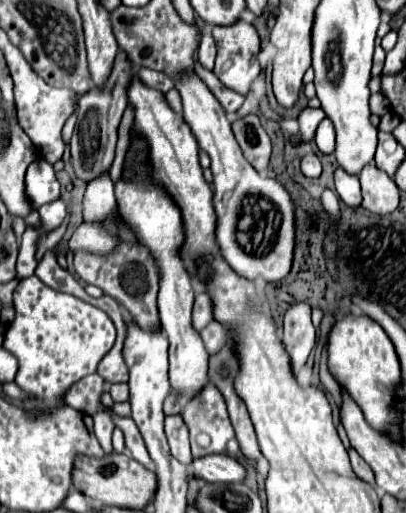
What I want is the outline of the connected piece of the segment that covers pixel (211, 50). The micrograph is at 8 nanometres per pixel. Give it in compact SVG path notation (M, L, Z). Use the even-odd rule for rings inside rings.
M203 33L201 35L201 45L199 45L199 59L207 69L213 69L213 61L215 61L215 41L211 37L211 33Z

